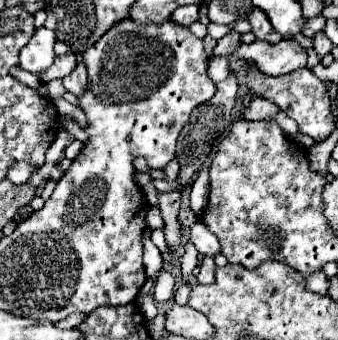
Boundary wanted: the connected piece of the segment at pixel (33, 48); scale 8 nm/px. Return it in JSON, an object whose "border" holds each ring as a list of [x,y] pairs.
{"border":[[[36,29],[34,37],[20,51],[20,67],[40,79],[40,75],[54,63],[54,41],[56,35],[50,29]]]}

